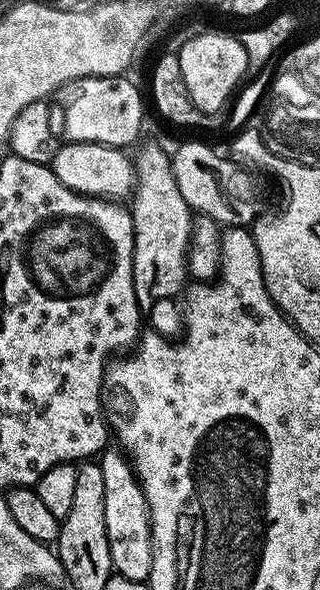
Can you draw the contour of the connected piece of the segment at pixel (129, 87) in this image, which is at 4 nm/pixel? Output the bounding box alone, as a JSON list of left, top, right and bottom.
[58,76,146,148]

